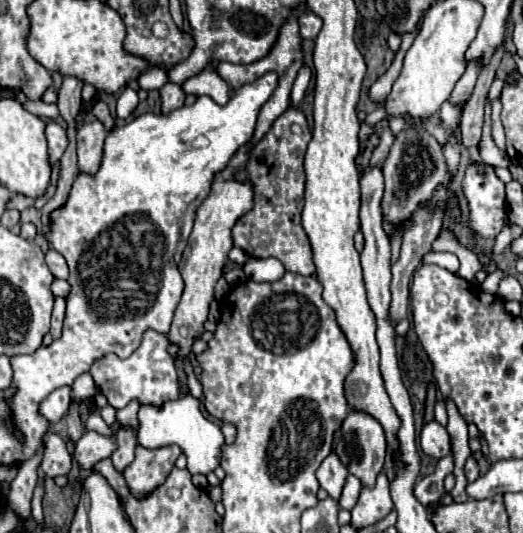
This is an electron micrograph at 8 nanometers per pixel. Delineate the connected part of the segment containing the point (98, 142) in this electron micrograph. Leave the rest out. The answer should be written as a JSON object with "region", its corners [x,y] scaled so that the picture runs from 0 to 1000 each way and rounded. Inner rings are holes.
{"region":[[[187,225],[164,229],[149,240],[145,263],[149,263],[149,323],[180,330],[195,304],[203,244]]]}

